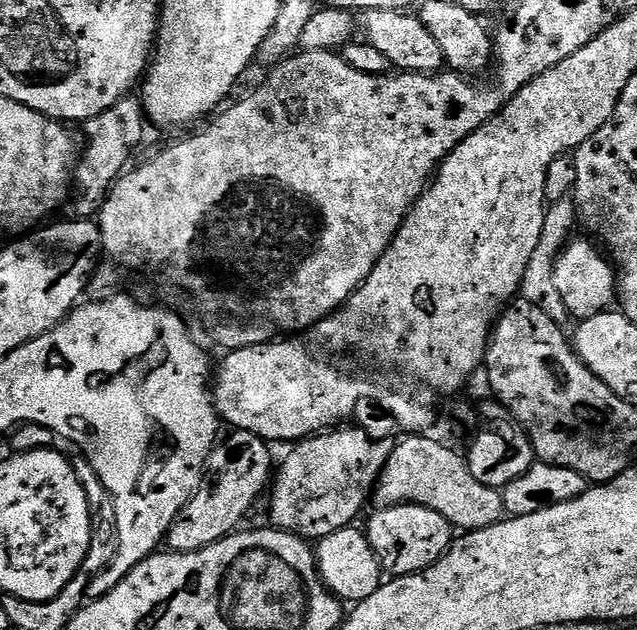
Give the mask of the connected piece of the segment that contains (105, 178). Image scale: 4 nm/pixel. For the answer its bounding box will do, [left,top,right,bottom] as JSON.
[74,93,148,221]

